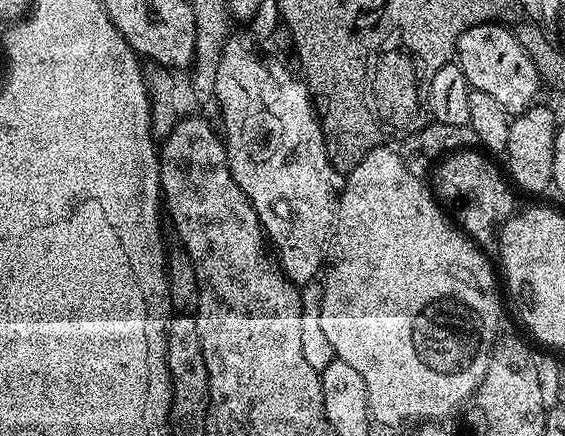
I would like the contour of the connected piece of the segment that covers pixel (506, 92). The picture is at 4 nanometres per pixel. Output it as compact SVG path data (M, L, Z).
M483 22L481 26L471 26L471 28L469 28L468 31L465 32L465 34L463 34L463 36L459 38L458 41L456 41L455 57L458 59L458 65L460 67L460 71L463 72L464 75L466 76L468 85L469 87L471 87L473 91L481 90L481 92L484 93L486 97L493 98L493 100L496 101L497 104L500 105L501 108L504 110L516 110L512 112L520 112L523 111L520 110L523 108L523 106L528 106L531 104L532 97L534 97L536 94L536 89L538 88L541 89L542 83L540 80L540 74L534 68L534 64L530 60L530 56L526 53L526 51L524 51L524 46L520 41L518 41L515 33L513 33L513 31L509 29L509 27L507 30L507 28L504 26L496 26L496 25L500 24L493 24L492 22Z

